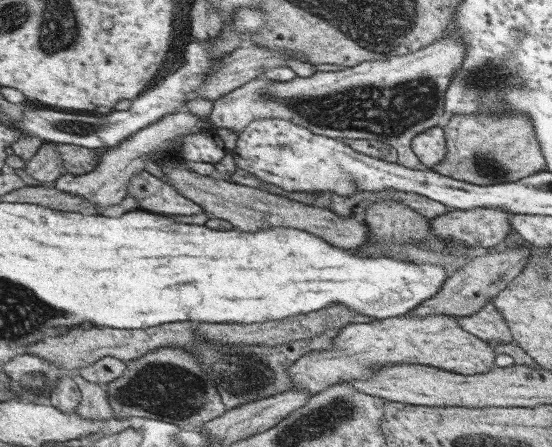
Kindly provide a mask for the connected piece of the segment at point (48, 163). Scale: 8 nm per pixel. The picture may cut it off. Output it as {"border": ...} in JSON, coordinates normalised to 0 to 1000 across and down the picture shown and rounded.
{"border":[[[83,318],[69,345],[47,362],[47,376],[40,376],[54,398],[83,407],[83,412],[98,412],[105,398],[116,394],[120,371],[116,371],[116,353],[112,340],[105,340],[101,322]]]}

